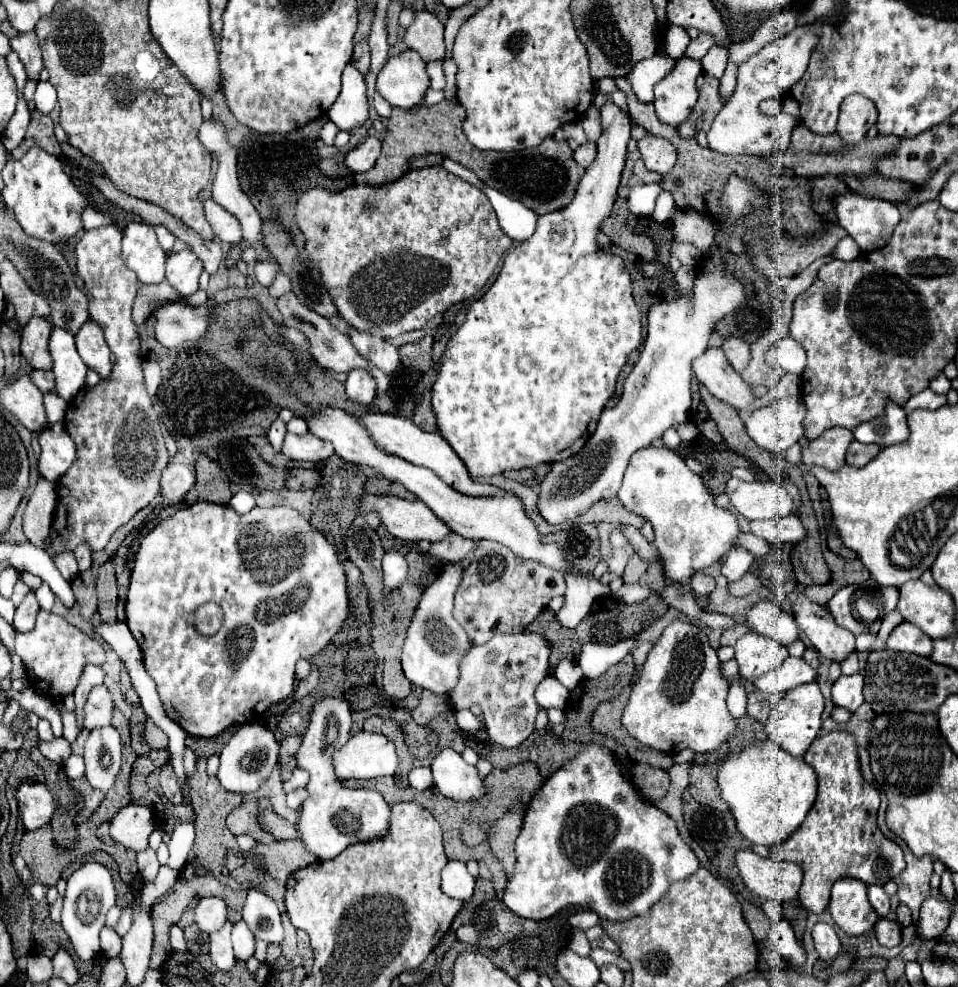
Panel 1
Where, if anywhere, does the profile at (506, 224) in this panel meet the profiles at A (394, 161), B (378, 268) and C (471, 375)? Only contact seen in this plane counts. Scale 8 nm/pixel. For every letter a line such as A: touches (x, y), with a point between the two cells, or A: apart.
A: touches (512, 196)
B: touches (496, 216)
C: touches (533, 232)

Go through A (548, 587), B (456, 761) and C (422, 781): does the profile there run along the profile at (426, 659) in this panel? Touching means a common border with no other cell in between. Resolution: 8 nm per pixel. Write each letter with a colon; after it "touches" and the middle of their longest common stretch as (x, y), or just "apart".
A: touches (452, 612)
B: apart
C: apart

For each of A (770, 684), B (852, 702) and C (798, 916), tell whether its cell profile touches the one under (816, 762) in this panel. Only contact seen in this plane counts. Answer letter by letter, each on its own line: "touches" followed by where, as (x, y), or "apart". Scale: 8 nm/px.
A: apart
B: apart
C: touches (803, 906)

